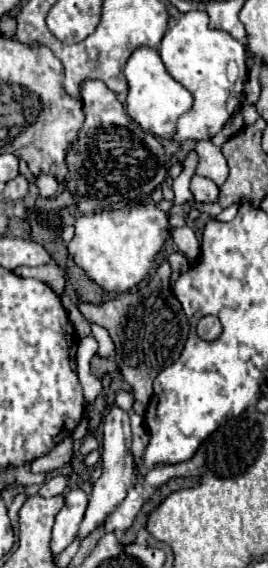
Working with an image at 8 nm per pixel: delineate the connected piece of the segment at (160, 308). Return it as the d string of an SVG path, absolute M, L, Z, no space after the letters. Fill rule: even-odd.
M154 275L146 283L134 287L132 291L116 299L104 301L102 305L80 303L78 307L88 321L94 321L100 327L108 329L116 345L114 361L124 381L132 385L136 401L146 405L152 395L152 383L156 375L180 357L190 329L180 303L170 291L170 279L162 281L158 275Z

